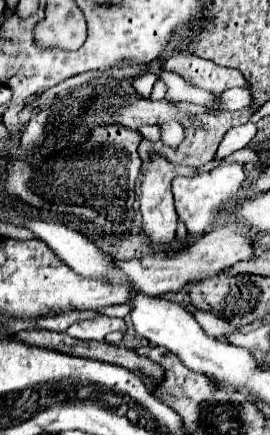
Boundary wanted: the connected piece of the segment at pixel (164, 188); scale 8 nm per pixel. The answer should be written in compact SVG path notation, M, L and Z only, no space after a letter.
M151 154L147 166L141 172L141 178L137 182L141 192L141 214L143 214L143 228L149 234L149 240L155 244L169 244L175 238L175 226L177 226L177 212L173 206L173 194L171 194L171 182L177 176L196 176L198 168L171 164L161 154Z

